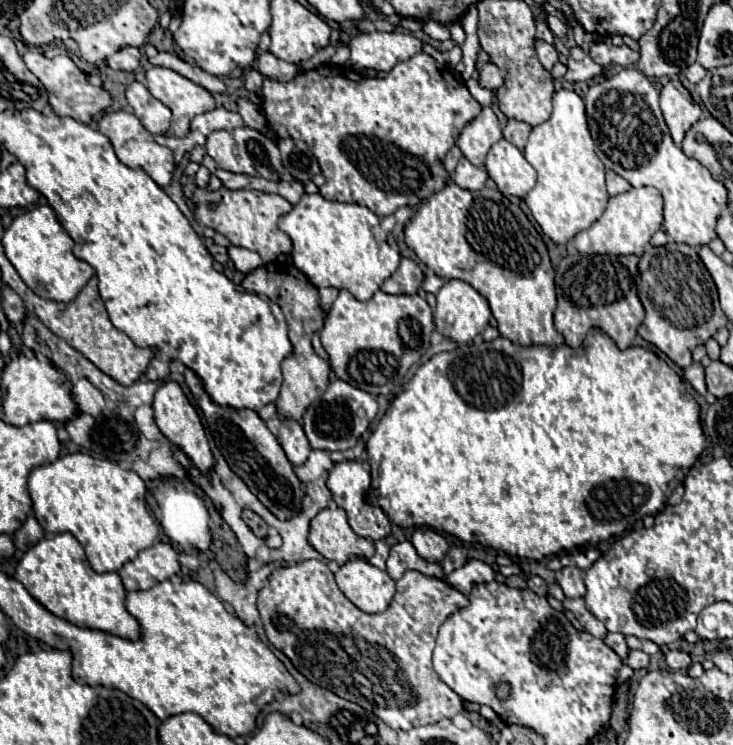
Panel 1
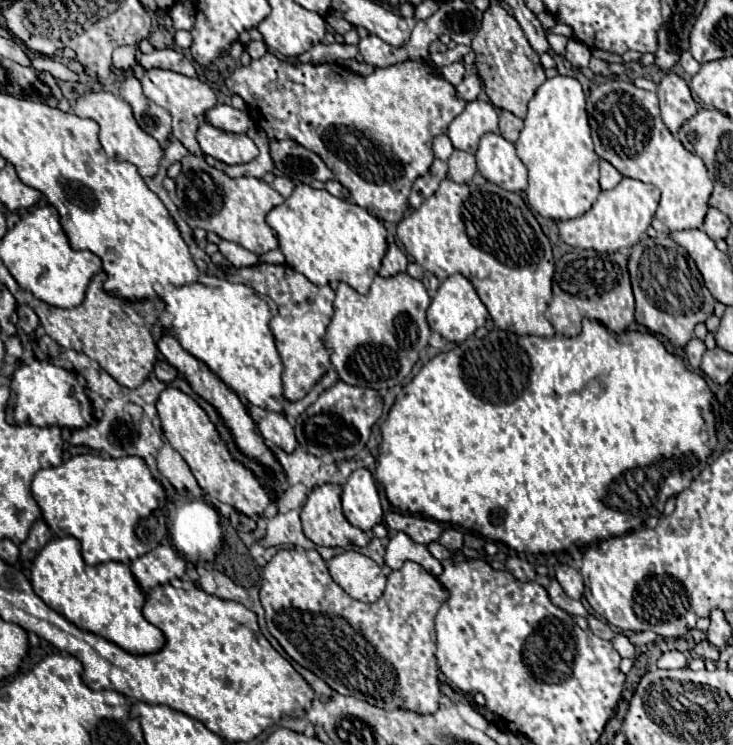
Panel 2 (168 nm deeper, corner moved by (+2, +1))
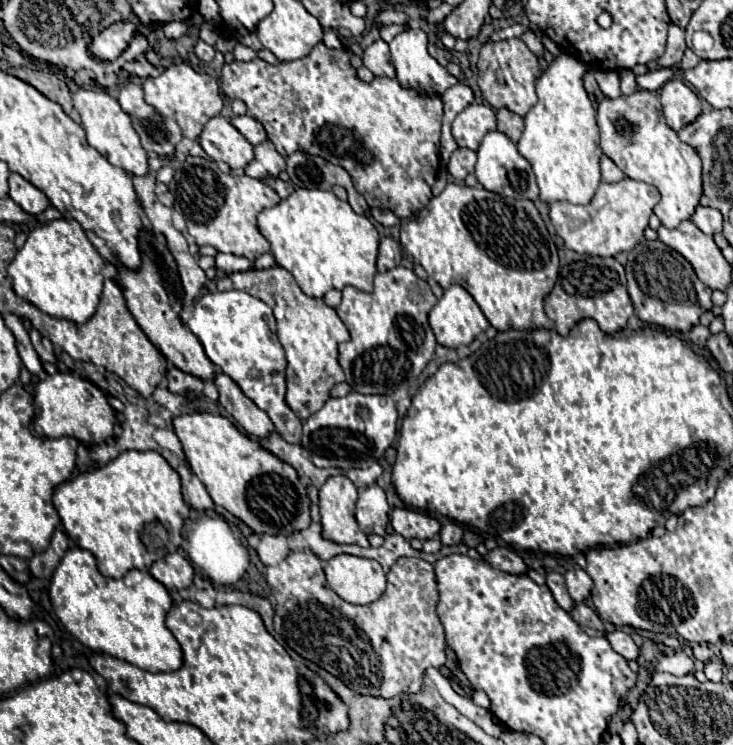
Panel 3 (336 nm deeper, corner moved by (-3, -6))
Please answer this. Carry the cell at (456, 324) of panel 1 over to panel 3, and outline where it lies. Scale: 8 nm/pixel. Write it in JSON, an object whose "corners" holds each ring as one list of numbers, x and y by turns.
{"corners":[[452,284,430,310,430,326,438,344,458,348,462,344,470,344,490,324,476,300,460,284]]}

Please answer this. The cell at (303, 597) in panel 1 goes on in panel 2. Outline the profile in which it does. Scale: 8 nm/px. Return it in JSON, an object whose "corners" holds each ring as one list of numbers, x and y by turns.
{"corners":[[281,549,263,569,261,603,267,629,285,653,313,671,341,695,355,695,381,709,405,707,423,715,439,707,439,667,435,657,435,615,445,601,445,587,419,563,405,561,401,569,387,575,387,589,375,603,351,599,329,575,327,563,315,549]]}

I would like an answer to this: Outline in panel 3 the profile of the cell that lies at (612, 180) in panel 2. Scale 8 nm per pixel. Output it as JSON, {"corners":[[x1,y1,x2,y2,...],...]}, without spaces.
{"corners":[[602,156,600,168,602,168,602,182,606,182,606,184,614,184,624,178,624,172,608,156]]}

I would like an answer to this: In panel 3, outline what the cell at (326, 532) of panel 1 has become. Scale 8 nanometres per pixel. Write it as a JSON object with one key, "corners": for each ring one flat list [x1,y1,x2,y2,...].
{"corners":[[330,476,318,494,322,538,334,544,358,544,368,548,368,536,358,528,354,518,356,488,346,476]]}

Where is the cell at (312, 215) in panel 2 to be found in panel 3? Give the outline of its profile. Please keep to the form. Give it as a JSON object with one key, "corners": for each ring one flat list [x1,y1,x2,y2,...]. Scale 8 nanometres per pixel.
{"corners":[[298,188,278,206,262,210,258,228,270,240,278,266,294,276,304,294,322,298,328,290,344,286,372,290,380,234,366,216,356,214,348,202,338,200,332,192]]}

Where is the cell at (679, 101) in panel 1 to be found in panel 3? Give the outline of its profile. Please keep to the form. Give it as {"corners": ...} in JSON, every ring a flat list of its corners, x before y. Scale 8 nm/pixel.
{"corners":[[668,80,662,86,660,102,662,102,662,112,666,116,666,122,674,132,678,132,680,128,694,122,700,116,698,96,680,80]]}

